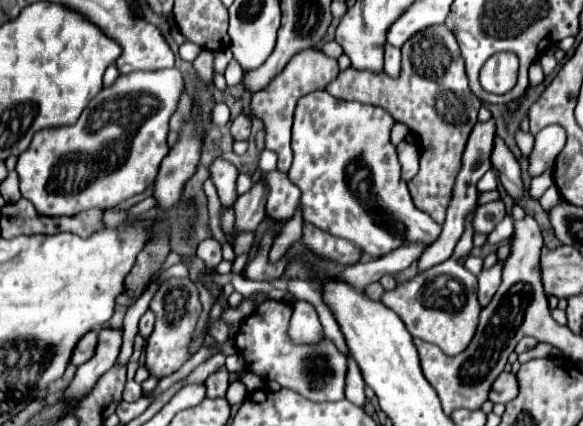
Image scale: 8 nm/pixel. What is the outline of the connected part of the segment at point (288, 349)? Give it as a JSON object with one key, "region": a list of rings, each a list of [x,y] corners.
{"region":[[[263,301],[255,313],[251,313],[243,325],[241,333],[245,345],[241,351],[247,369],[263,379],[277,381],[285,389],[293,389],[311,401],[341,401],[345,389],[347,359],[337,351],[331,341],[323,341],[311,347],[295,347],[287,337],[287,327],[291,319],[291,307],[283,301]]]}

